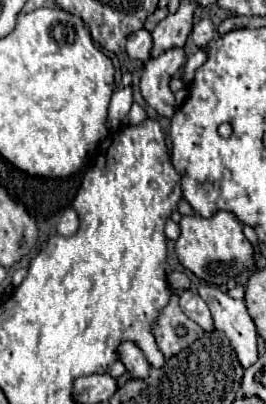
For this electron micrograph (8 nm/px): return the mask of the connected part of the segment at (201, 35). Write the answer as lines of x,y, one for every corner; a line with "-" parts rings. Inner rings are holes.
203,17
199,19
195,25
193,25
193,31
191,31
191,39
197,47
205,47
211,39
213,39
213,33
215,33
215,25
209,17

